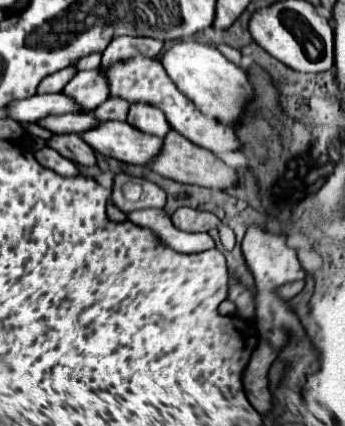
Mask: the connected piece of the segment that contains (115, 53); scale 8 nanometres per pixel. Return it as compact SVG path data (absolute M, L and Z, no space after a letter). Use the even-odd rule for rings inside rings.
M121 35L115 37L103 55L103 65L111 65L113 61L123 61L133 55L145 55L145 57L157 57L163 49L165 41L153 39L153 37L131 37L131 35Z

